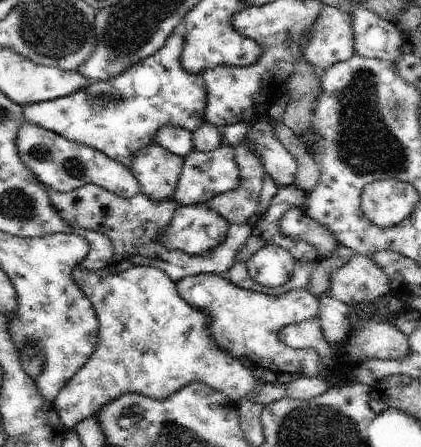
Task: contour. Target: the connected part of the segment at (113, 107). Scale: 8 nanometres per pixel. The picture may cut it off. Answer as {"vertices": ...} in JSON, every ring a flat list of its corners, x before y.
{"vertices":[[171,33,161,50,155,52,153,56,141,60,133,68,125,70,117,78,94,81,91,86,81,88,66,97,23,106,23,120,29,124,35,124,39,128,60,134,67,140,91,146,129,169,133,162,133,154,141,148,147,148,149,144,153,144,153,138,157,136,159,128,173,124,173,126,189,129,193,133,208,122,205,118,205,104,207,104,205,82,200,74,189,74,181,68,181,54,184,52,184,48,185,37,181,34]]}

